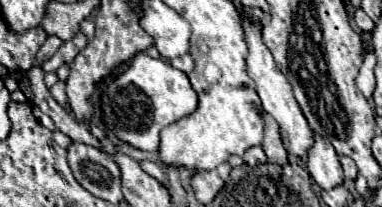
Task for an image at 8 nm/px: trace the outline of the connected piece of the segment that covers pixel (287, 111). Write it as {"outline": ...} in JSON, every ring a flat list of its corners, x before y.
{"outline":[[243,19,243,29,245,29,245,39,249,45,249,55,247,55,247,73,249,77,255,81,257,85,257,95,261,97,263,103,263,111,269,113,281,127,281,139,285,149,295,155,295,157,307,157,307,151,311,149,311,145,315,143,313,139,313,131,301,111,301,107,297,105,291,85,287,81,287,77,277,69,271,51,265,47,265,43,261,41,261,27,253,27,249,21]]}

